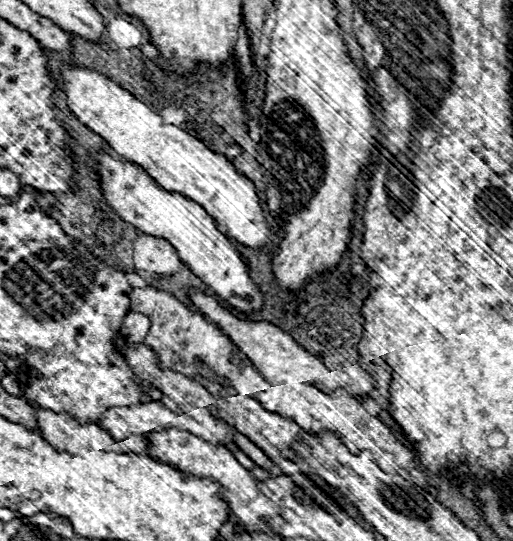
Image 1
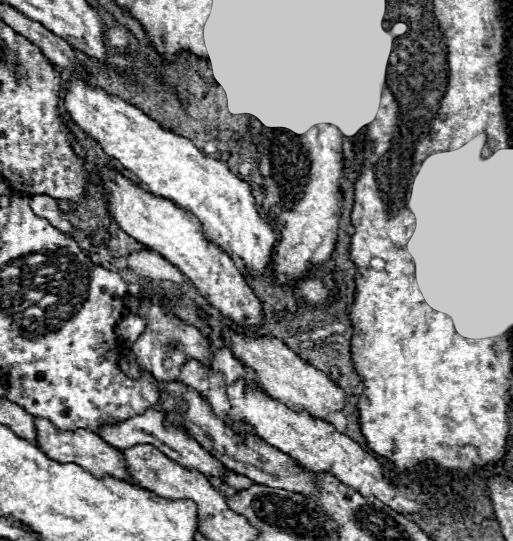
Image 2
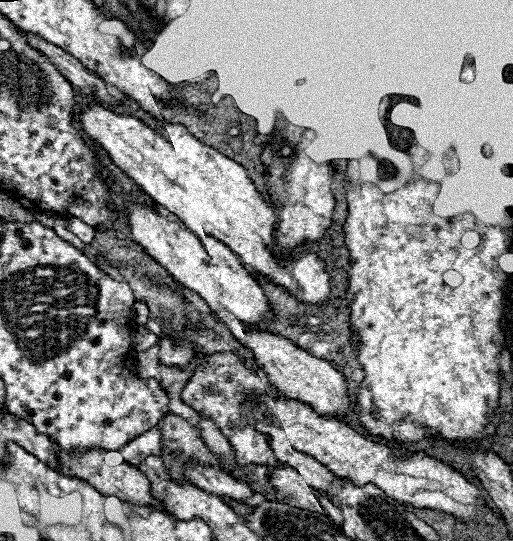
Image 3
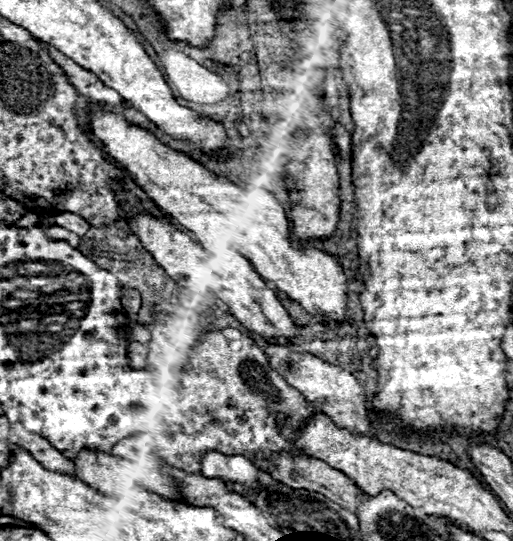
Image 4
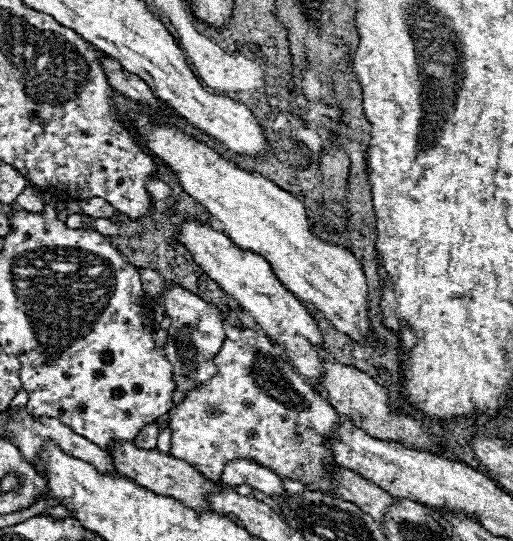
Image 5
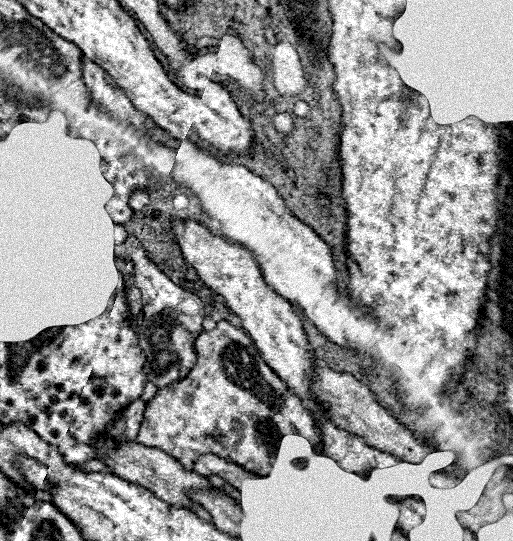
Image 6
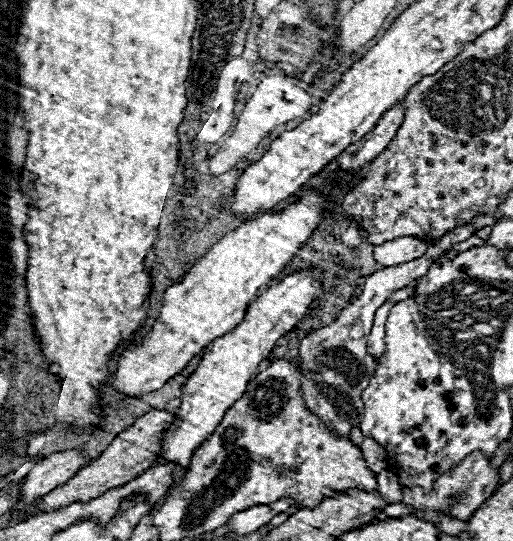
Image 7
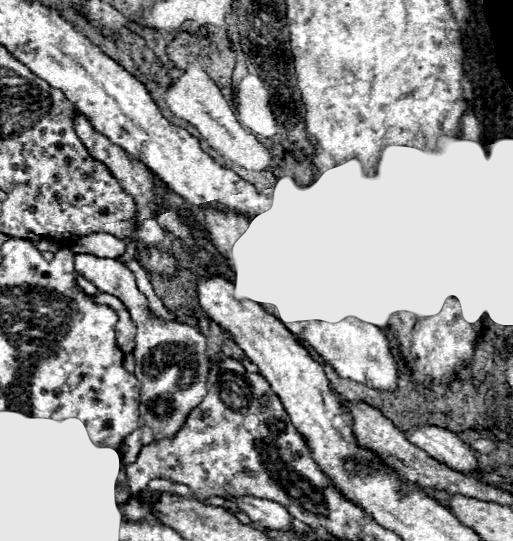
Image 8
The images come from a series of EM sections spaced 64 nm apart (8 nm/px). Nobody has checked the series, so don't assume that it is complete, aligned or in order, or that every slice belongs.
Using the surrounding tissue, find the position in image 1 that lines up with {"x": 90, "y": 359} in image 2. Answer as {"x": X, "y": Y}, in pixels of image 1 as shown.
{"x": 101, "y": 355}

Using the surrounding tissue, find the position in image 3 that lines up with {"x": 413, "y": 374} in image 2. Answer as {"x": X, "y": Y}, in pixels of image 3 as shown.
{"x": 407, "y": 360}

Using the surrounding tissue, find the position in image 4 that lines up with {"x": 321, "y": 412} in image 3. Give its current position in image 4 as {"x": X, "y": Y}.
{"x": 331, "y": 418}

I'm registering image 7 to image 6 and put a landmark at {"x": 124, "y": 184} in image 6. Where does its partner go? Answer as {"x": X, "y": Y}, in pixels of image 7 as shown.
{"x": 383, "y": 205}

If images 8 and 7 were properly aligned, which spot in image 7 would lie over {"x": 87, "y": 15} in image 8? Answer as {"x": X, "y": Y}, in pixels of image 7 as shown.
{"x": 377, "y": 14}

